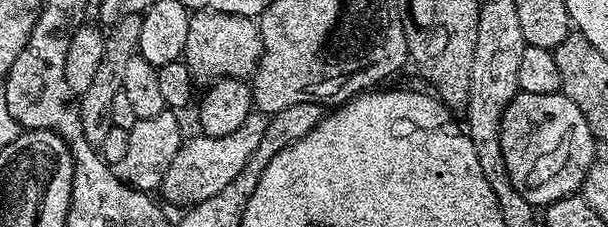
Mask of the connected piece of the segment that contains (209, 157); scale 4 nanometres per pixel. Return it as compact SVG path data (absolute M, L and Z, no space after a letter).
M254 112L247 116L247 120L243 120L243 128L235 128L231 136L196 136L197 138L191 139L190 142L188 139L179 148L175 160L171 160L165 179L161 181L159 194L167 201L181 206L180 208L188 208L223 192L223 188L227 188L227 184L231 184L231 180L235 180L235 176L243 172L247 160L251 160L252 154L255 153L255 148L259 148L263 141L263 132L267 132L268 123L269 118L266 115Z

